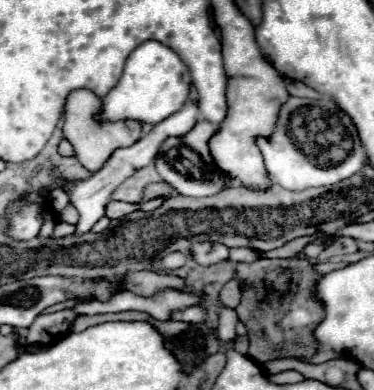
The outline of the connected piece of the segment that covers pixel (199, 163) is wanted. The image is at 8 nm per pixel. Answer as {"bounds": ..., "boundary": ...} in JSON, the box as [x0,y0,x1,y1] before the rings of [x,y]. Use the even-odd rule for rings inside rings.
{"bounds":[156,120,228,196],"boundary":[[[198,120],[194,124],[194,130],[190,130],[186,136],[180,138],[166,138],[160,146],[162,160],[156,160],[156,170],[162,176],[164,182],[168,182],[178,194],[184,196],[210,196],[216,194],[220,188],[224,188],[228,176],[222,174],[216,164],[212,162],[212,156],[208,152],[208,140],[218,130],[212,122]]]}

